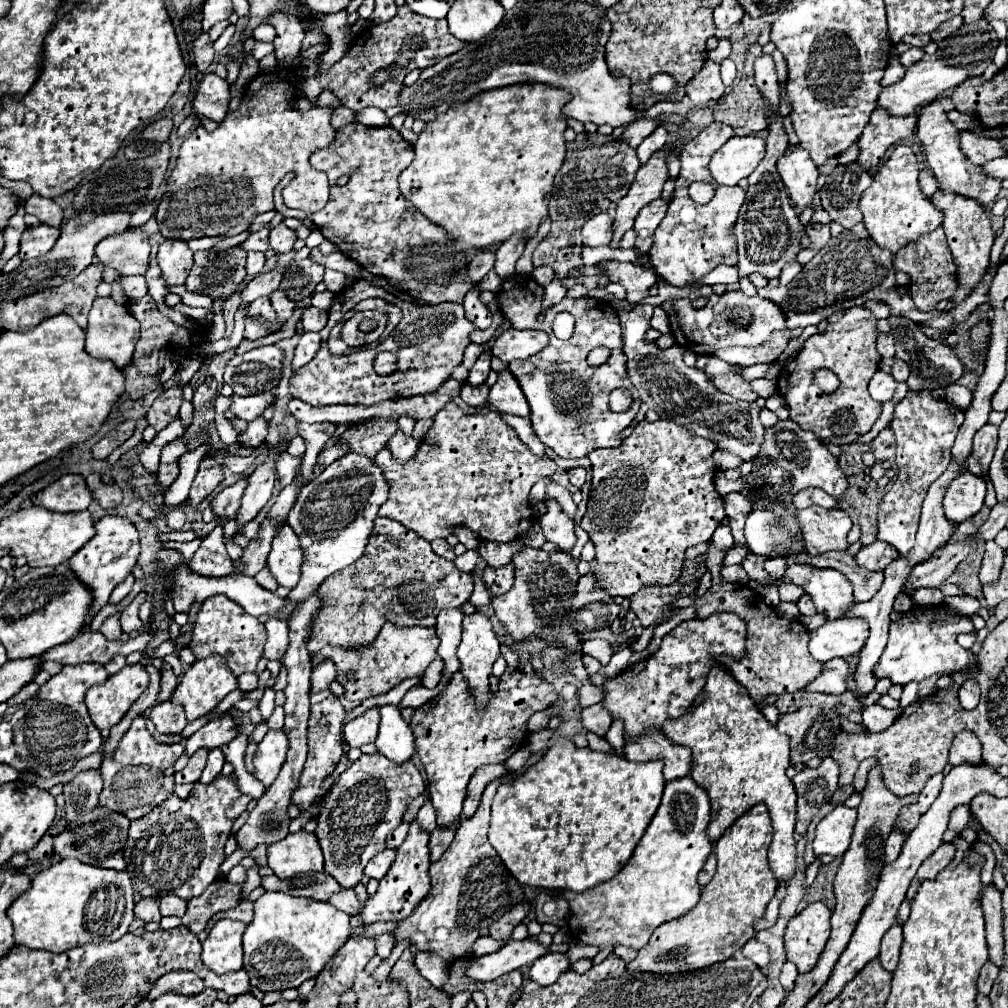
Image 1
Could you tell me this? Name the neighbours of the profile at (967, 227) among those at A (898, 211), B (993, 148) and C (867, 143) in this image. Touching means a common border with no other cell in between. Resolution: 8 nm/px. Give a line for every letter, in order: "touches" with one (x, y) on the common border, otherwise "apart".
A: touches (938, 208)
B: apart
C: apart

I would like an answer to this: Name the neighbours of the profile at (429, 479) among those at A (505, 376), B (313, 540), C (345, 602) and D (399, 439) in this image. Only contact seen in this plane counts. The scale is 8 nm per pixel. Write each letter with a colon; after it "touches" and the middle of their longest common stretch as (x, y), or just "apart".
A: touches (495, 409)
B: touches (387, 481)
C: touches (405, 527)
D: touches (405, 460)

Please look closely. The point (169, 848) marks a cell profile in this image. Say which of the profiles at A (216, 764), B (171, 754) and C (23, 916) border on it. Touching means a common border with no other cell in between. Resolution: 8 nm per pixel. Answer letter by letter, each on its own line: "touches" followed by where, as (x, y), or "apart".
A: touches (209, 783)
B: touches (153, 808)
C: touches (131, 879)

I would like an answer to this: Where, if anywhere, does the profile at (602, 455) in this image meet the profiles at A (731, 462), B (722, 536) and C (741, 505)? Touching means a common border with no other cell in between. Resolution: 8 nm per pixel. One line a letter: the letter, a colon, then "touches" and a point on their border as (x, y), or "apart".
A: touches (713, 460)
B: touches (713, 532)
C: touches (724, 507)

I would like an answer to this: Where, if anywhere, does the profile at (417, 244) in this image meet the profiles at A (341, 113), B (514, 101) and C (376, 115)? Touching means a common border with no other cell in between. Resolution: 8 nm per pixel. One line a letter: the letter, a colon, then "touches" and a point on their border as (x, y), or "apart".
A: touches (345, 125)
B: touches (419, 209)
C: touches (370, 126)

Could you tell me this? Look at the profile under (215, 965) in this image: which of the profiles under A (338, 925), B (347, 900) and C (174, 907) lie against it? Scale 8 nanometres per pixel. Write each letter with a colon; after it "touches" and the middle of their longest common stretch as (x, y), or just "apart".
A: touches (242, 946)
B: apart
C: apart

